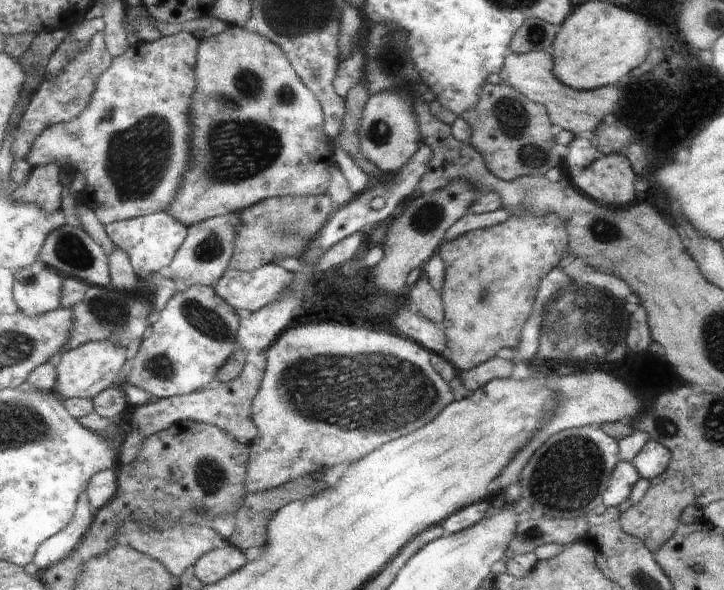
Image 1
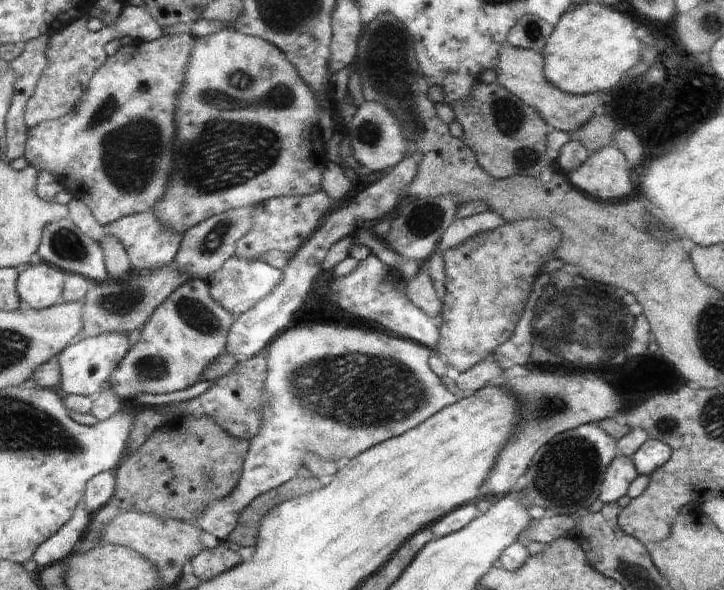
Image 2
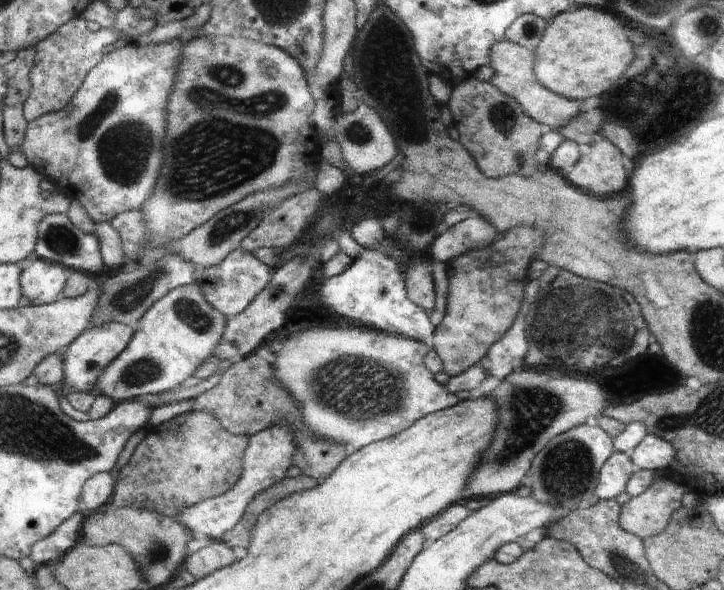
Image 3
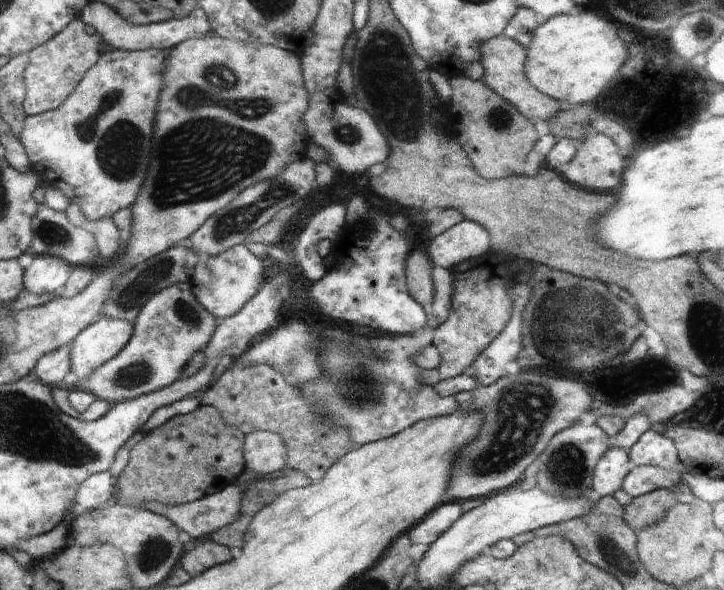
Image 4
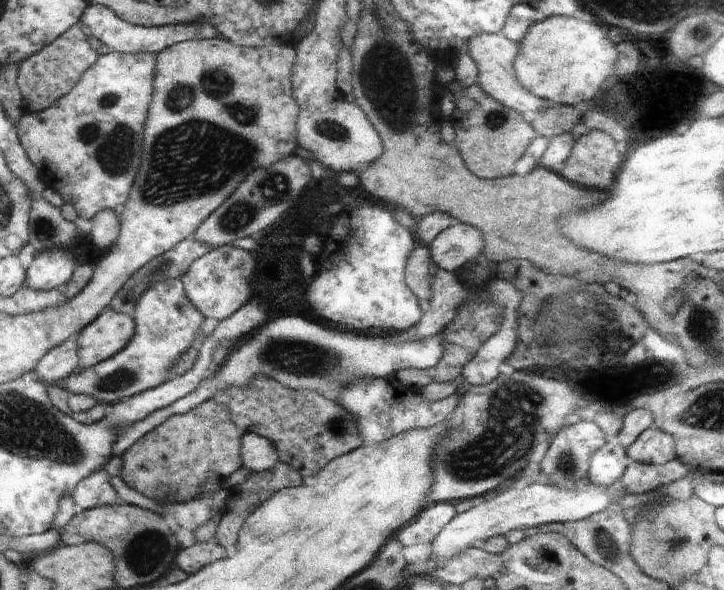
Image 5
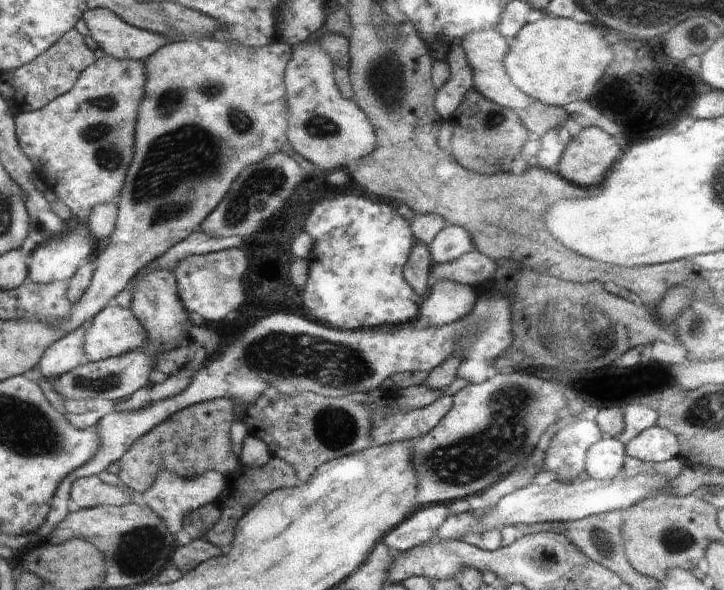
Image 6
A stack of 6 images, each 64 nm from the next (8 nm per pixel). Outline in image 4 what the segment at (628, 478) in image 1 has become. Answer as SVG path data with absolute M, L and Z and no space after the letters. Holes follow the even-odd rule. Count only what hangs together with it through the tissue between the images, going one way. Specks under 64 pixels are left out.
M611 445L606 456L595 466L592 482L593 494L597 498L612 495L612 492L622 488L624 478L634 466L626 451Z

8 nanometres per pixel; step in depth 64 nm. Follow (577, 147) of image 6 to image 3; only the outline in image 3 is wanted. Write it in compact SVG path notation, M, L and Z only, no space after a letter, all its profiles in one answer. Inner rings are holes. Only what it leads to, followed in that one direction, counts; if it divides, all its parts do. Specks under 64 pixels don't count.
M608 139L596 140L584 149L576 166L565 174L567 180L593 195L616 194L628 182L622 153Z

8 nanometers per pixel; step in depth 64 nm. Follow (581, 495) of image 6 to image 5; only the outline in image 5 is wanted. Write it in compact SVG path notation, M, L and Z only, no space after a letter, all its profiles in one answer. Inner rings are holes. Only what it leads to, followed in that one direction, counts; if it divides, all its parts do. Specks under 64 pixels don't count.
M592 482L572 489L538 486L538 484L532 483L522 490L508 487L498 492L493 500L470 508L456 516L446 528L440 530L439 535L432 542L430 557L433 559L441 557L445 561L450 561L453 557L459 556L466 548L473 546L476 540L482 542L499 535L505 536L513 529L526 529L549 523L579 522L607 509L613 504L612 500L616 501L616 499L607 493L607 488Z

